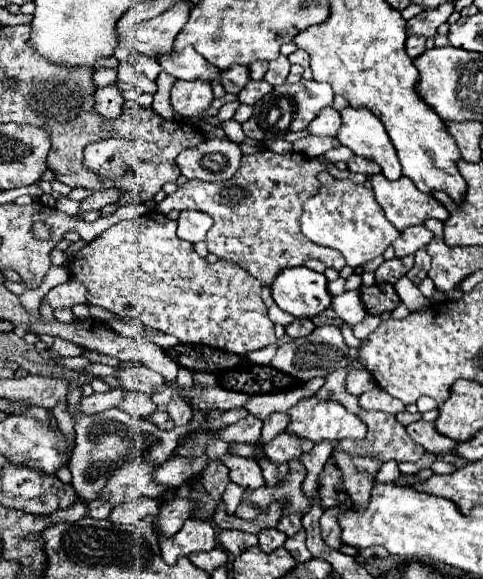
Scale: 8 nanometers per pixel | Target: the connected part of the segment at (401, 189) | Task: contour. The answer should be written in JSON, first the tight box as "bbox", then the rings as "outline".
{"bbox":[370,173,450,231],"outline":[[[378,173],[370,177],[370,183],[386,219],[392,221],[398,231],[404,231],[412,225],[422,225],[426,219],[446,221],[450,215],[446,207],[438,203],[430,193],[418,191],[408,177],[390,181]]]}

